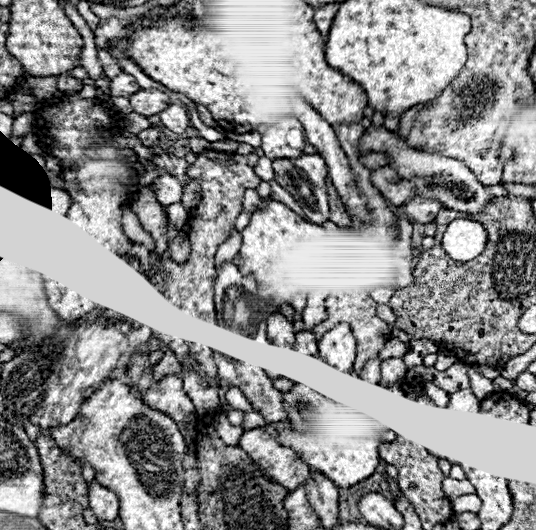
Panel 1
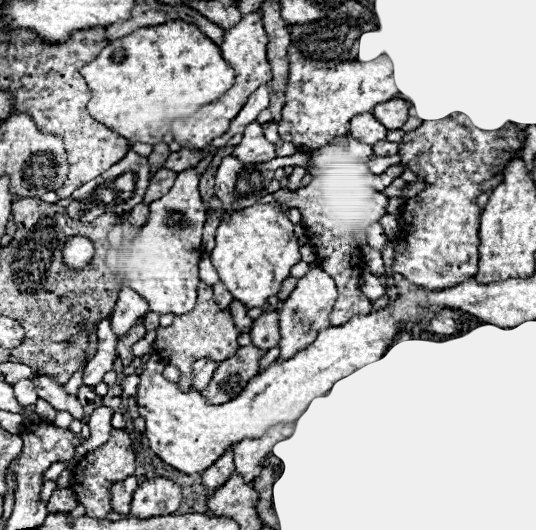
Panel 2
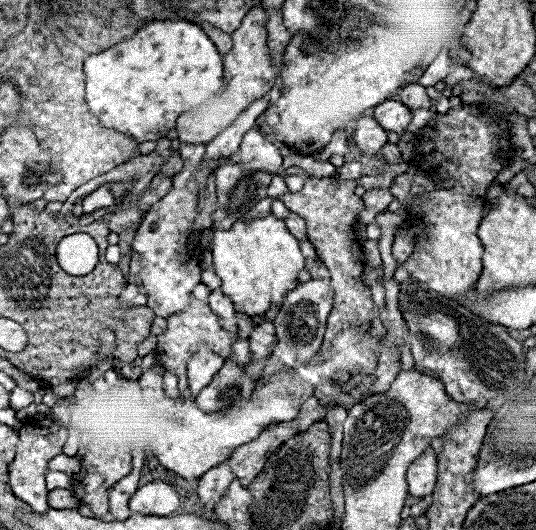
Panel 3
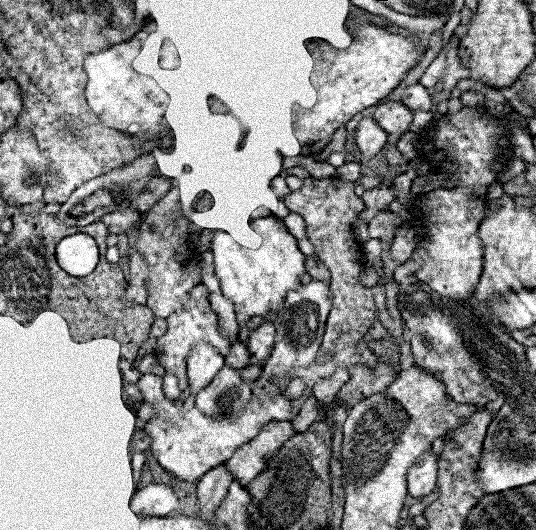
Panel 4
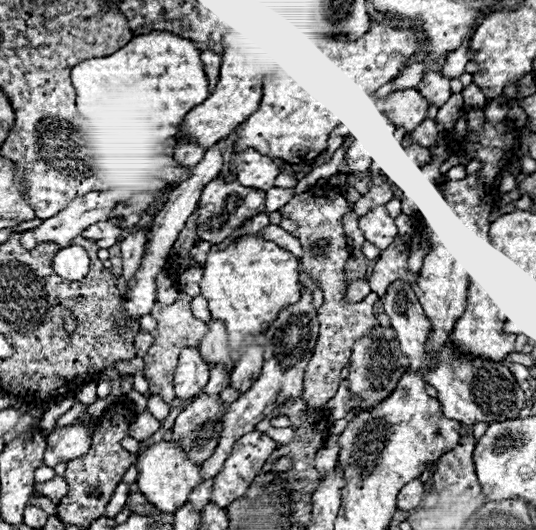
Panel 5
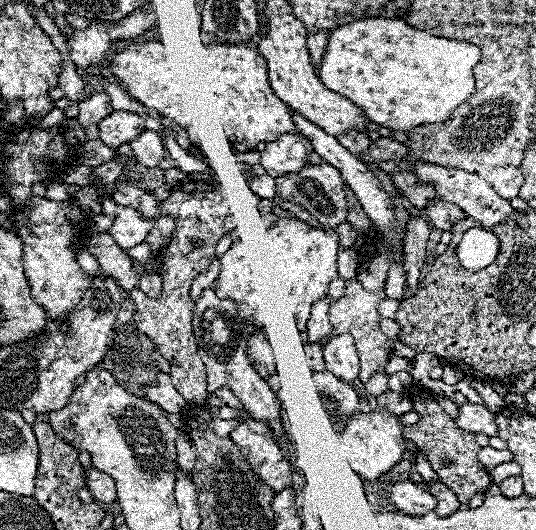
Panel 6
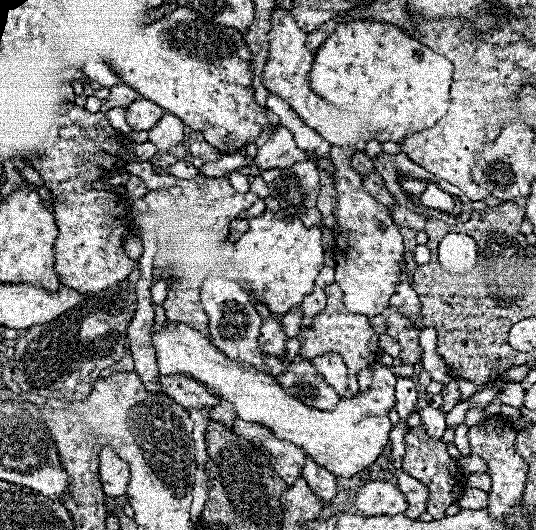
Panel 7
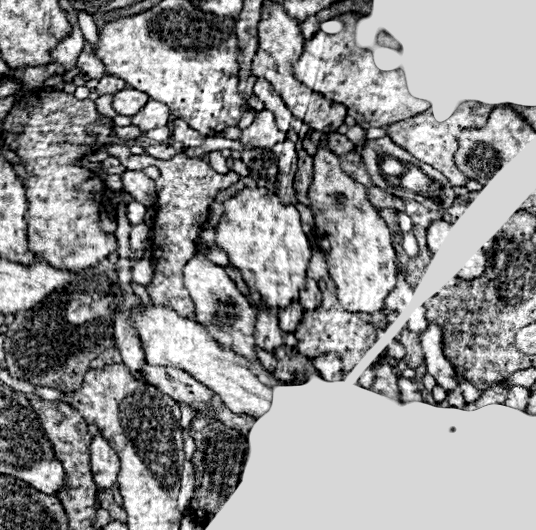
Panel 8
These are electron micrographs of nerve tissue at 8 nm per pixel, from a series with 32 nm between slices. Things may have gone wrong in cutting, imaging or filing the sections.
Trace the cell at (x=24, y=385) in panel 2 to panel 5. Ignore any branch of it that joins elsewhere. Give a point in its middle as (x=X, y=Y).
(x=7, y=420)

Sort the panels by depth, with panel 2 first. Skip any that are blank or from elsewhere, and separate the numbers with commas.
2, 8, 7, 3, 4, 1, 6, 5

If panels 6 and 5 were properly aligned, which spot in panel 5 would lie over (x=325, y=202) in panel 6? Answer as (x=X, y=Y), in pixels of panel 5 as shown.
(x=219, y=217)

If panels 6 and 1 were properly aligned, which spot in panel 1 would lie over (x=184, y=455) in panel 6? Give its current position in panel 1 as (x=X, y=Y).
(x=189, y=469)

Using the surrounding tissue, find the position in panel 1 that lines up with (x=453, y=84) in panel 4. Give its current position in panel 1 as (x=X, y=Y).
(x=88, y=72)

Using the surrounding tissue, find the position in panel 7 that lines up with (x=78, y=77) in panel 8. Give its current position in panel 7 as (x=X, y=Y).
(x=88, y=85)

